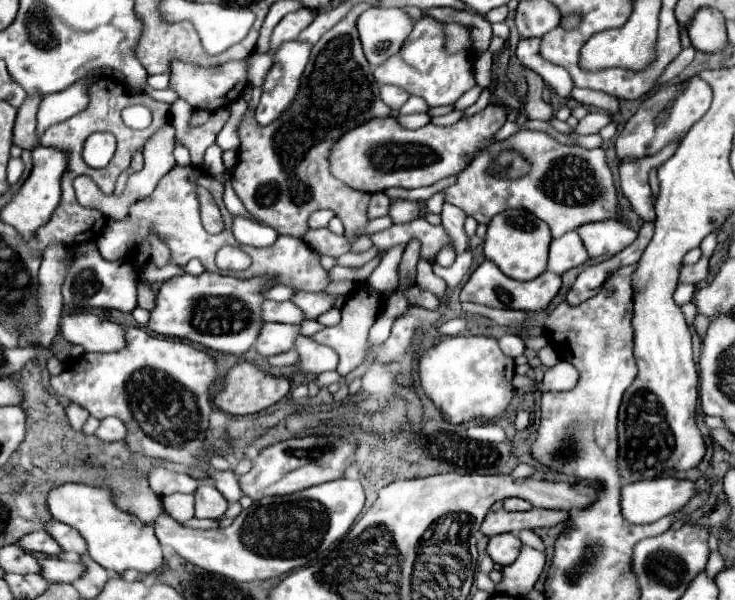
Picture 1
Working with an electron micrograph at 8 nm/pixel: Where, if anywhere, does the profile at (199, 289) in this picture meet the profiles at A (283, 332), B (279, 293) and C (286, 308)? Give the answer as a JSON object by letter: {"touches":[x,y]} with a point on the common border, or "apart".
{"A":{"touches":[257,335]},"B":{"touches":[264,292]},"C":{"touches":[260,312]}}

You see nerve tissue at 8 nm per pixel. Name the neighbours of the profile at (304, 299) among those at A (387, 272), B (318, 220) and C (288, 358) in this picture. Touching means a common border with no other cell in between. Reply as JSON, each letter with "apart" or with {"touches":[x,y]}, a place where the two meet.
{"A":"apart","B":"apart","C":"apart"}

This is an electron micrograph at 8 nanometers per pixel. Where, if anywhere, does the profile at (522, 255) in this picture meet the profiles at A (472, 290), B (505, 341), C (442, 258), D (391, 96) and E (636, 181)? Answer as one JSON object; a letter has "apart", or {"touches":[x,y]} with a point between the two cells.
{"A":{"touches":[512,277]},"B":"apart","C":"apart","D":"apart","E":"apart"}

